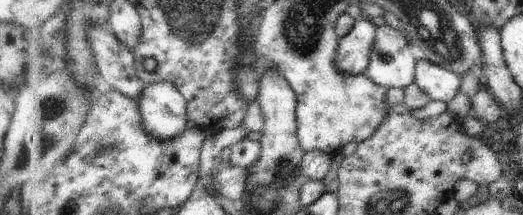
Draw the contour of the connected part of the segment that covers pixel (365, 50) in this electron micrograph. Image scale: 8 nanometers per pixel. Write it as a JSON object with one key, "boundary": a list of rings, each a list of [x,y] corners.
{"boundary":[[[370,18],[358,21],[355,29],[342,39],[338,64],[345,75],[366,75],[375,52],[379,28]]]}

